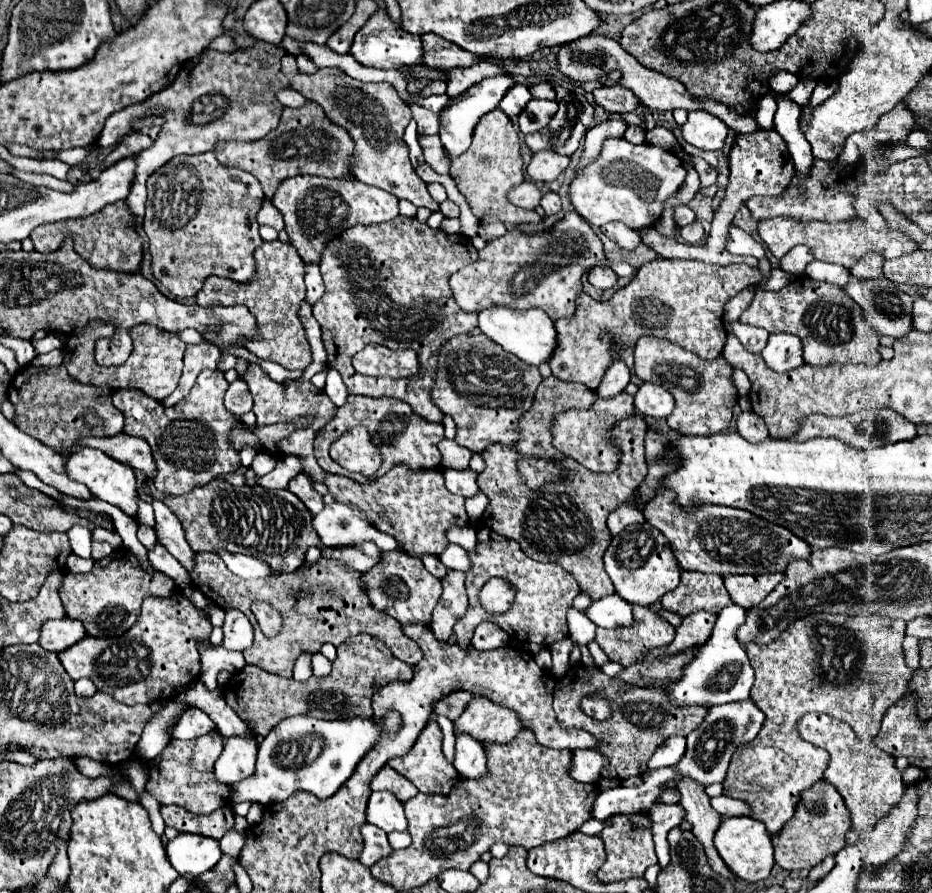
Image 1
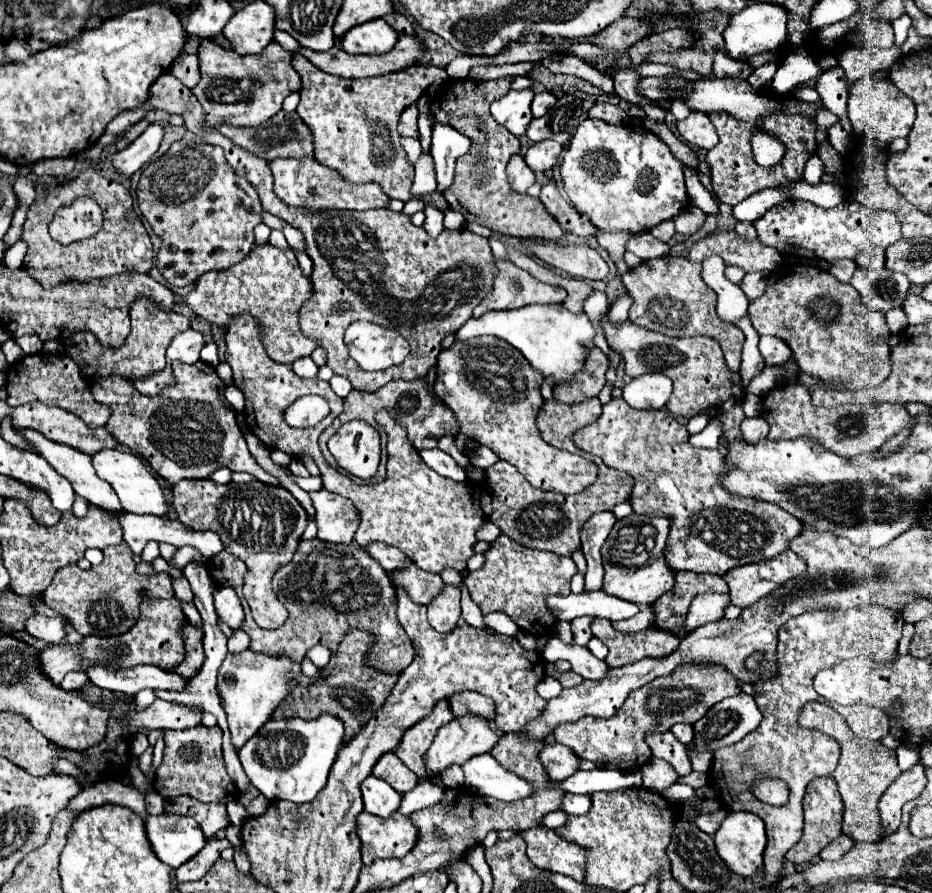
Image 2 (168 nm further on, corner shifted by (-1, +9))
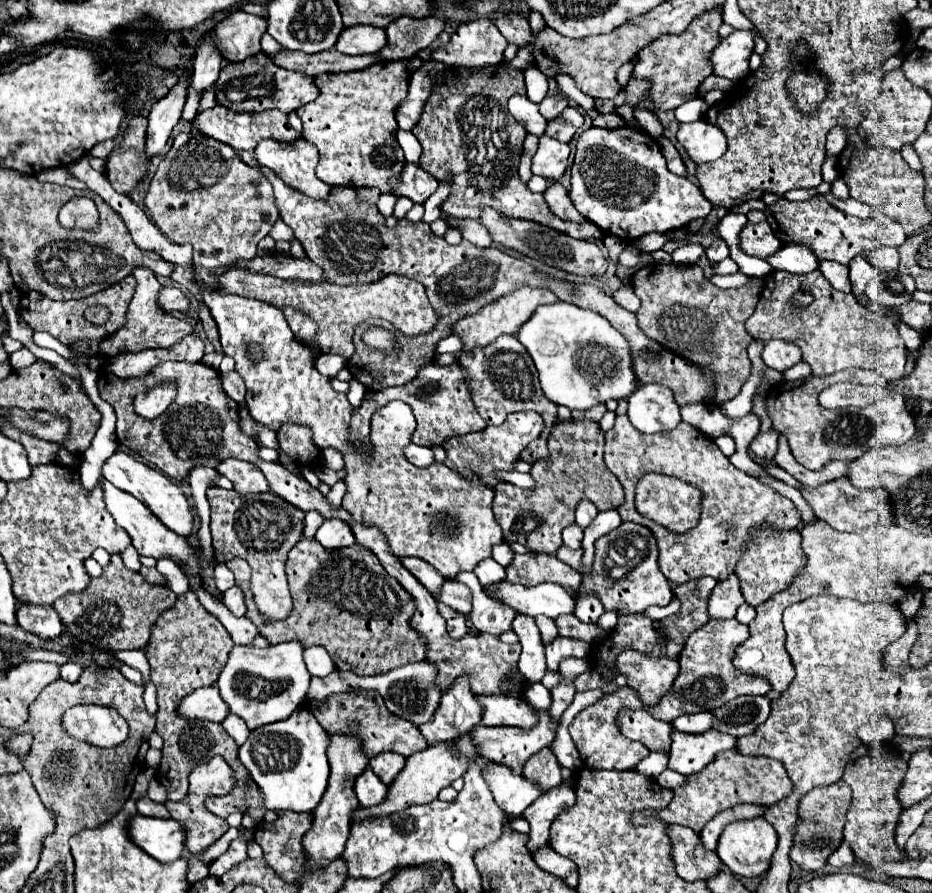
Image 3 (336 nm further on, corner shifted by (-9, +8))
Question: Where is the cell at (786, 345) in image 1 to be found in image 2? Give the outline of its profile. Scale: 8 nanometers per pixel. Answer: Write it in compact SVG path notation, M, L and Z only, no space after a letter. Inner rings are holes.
M761 335L759 339L759 351L767 365L783 365L789 359L793 359L793 351L789 345L783 343L783 339L773 335Z

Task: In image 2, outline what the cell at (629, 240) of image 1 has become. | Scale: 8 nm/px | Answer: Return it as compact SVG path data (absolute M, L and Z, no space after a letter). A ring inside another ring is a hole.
M597 229L595 233L599 245L603 249L609 251L609 255L613 257L613 261L617 263L617 269L619 269L619 275L623 275L629 267L625 265L623 261L623 253L625 253L625 247L627 247L627 241L633 237L633 233L627 233L627 231L603 231L603 229Z

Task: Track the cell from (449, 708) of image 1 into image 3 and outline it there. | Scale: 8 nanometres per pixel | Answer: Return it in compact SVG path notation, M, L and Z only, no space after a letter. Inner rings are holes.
M479 696L483 704L483 724L485 726L517 726L533 728L537 712L527 706L521 698L513 696Z

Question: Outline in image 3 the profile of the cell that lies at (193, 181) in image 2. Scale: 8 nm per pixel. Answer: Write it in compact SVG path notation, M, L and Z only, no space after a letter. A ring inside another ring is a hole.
M197 132L175 136L171 150L151 180L145 206L155 226L171 242L191 244L195 266L209 270L229 268L237 260L255 258L259 240L267 236L279 218L267 178L245 164L231 146Z

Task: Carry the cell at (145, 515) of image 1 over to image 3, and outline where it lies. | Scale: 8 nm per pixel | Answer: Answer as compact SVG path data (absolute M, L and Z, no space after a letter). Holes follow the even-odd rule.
M189 576L189 584L191 584L191 590L197 594L199 602L201 602L213 616L217 616L217 618L221 620L221 624L223 624L223 626L227 628L227 632L231 634L233 642L239 644L239 646L241 646L241 644L243 644L243 646L251 646L253 638L259 636L259 628L253 626L253 622L251 622L247 616L241 616L241 618L233 616L233 614L225 608L225 604L217 602L209 592L205 592L203 586L201 586L201 578Z

